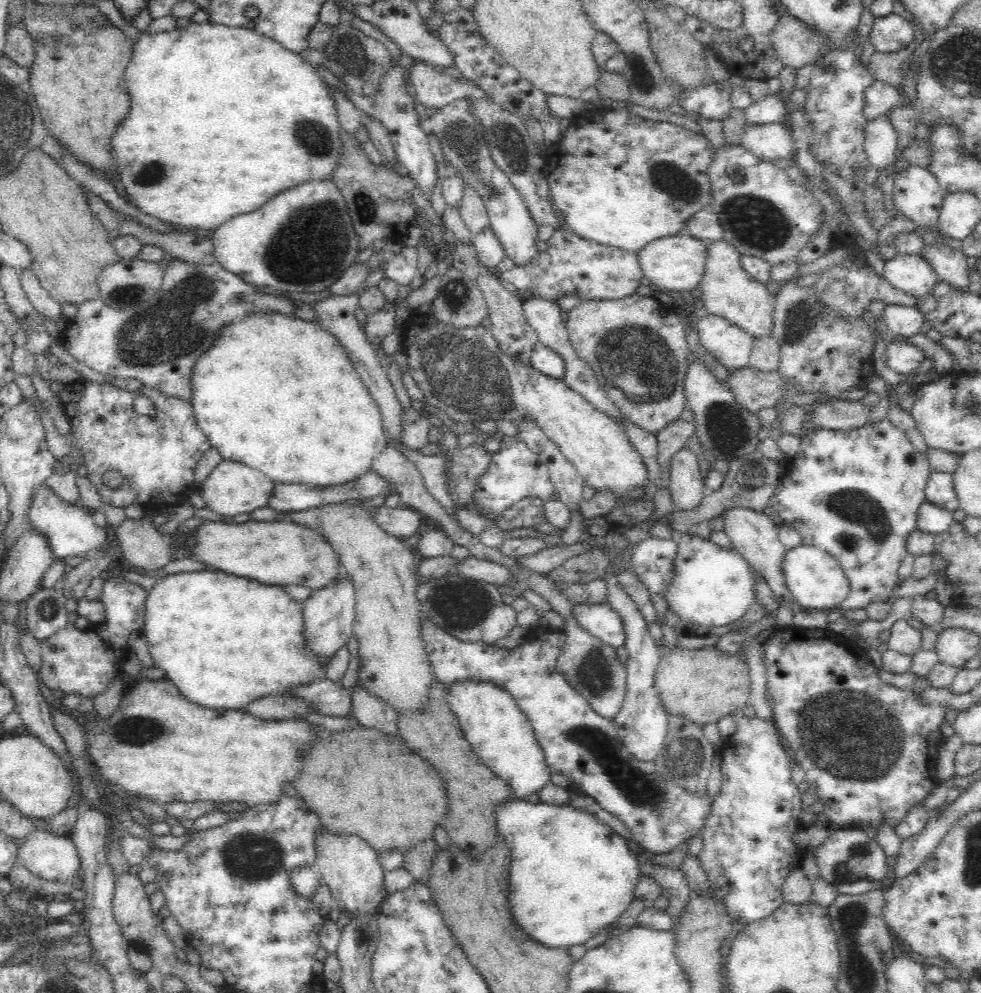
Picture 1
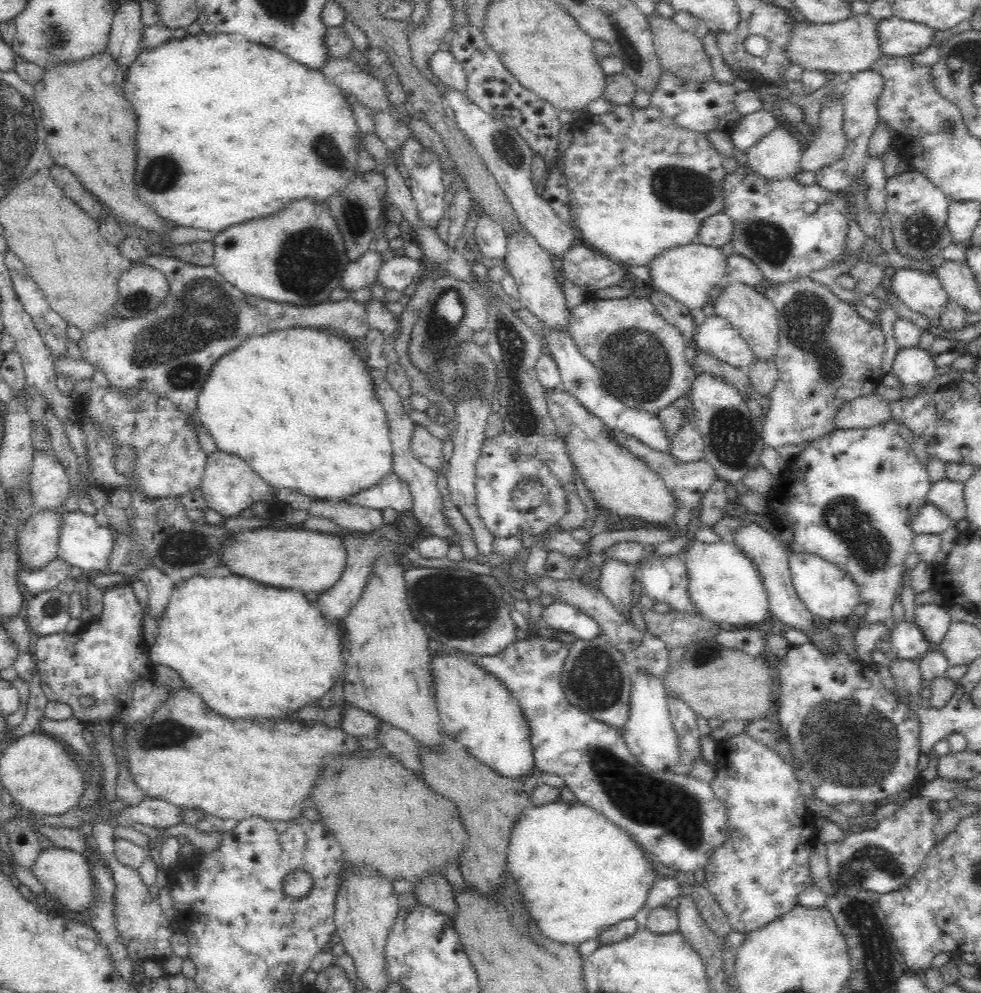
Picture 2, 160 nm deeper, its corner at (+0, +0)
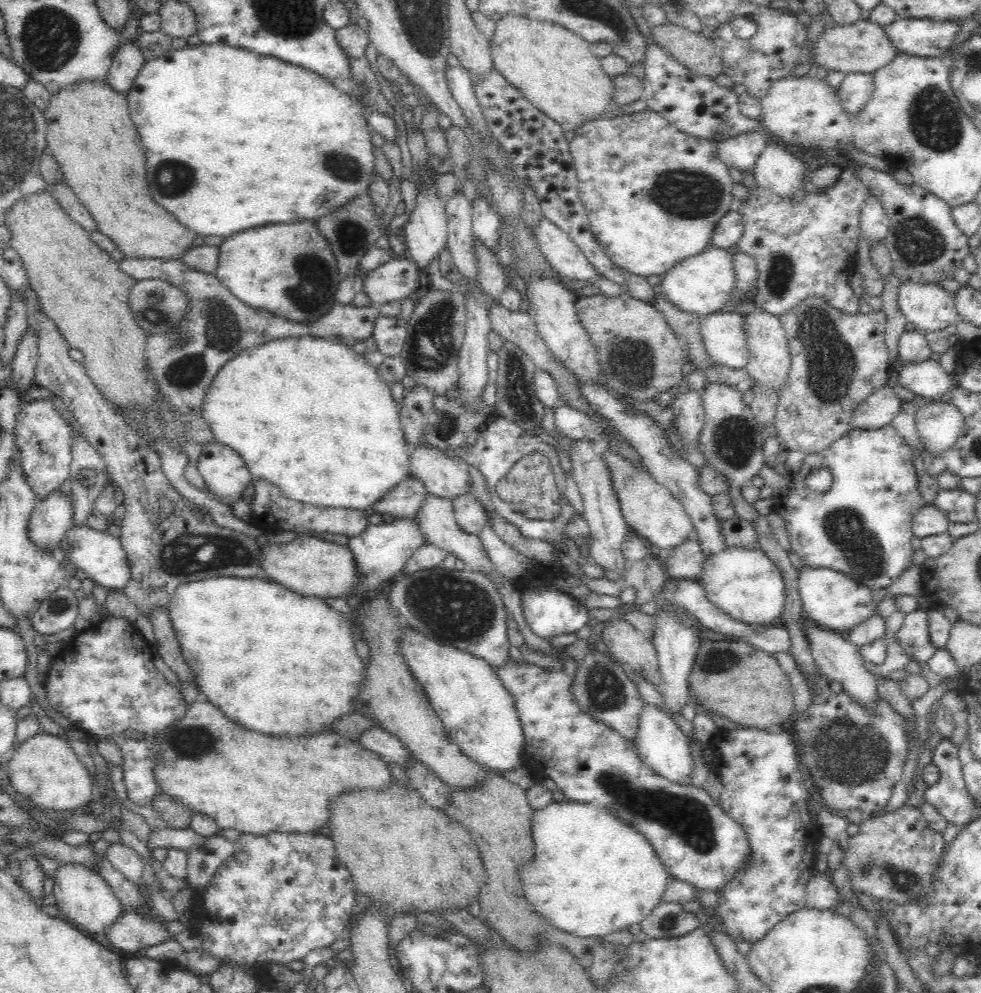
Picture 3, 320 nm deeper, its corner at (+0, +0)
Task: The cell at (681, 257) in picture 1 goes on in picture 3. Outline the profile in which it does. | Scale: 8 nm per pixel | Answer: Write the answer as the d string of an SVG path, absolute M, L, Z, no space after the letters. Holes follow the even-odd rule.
M710 246L703 251L668 270L657 288L672 304L684 312L696 313L698 316L720 311L731 299L736 283L733 254L730 250Z

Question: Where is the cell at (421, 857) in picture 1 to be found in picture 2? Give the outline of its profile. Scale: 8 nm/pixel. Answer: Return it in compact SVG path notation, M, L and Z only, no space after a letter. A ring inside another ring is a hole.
M436 873L426 877L415 884L415 896L417 900L438 913L446 914L453 920L457 906L454 898L454 890L442 873Z

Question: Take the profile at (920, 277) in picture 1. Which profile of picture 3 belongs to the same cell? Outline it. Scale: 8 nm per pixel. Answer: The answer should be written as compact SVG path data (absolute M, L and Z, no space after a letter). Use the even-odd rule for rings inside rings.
M900 283L897 302L906 322L925 335L956 325L960 319L955 298L940 285Z

